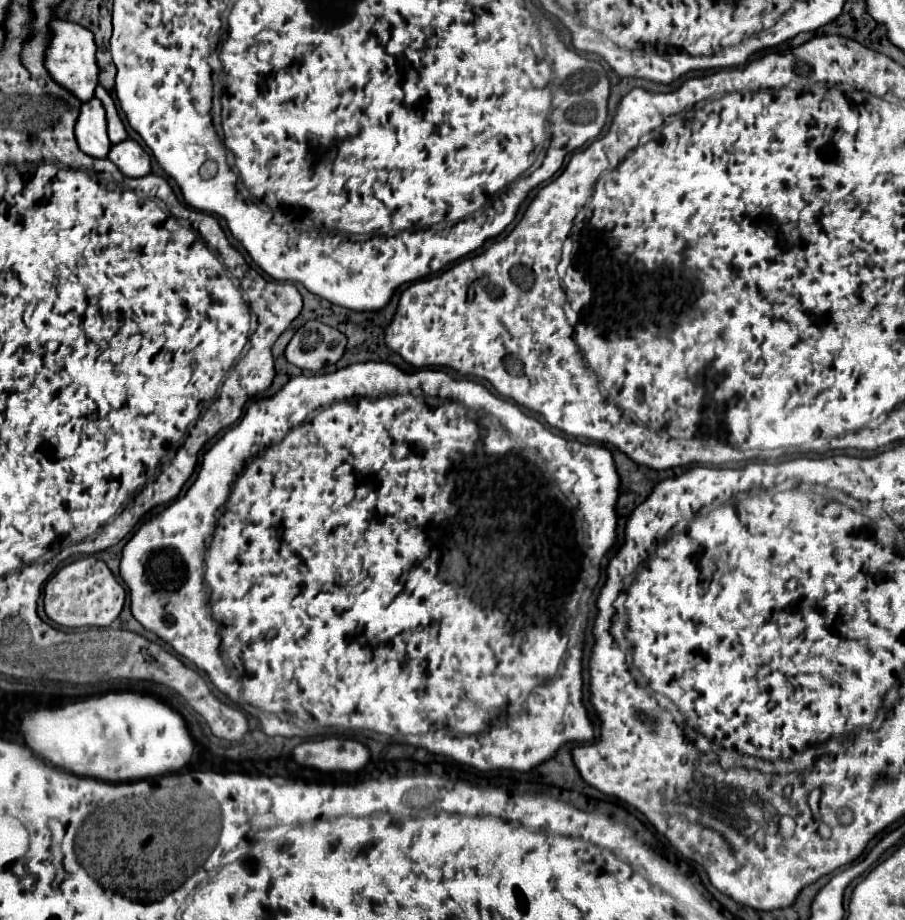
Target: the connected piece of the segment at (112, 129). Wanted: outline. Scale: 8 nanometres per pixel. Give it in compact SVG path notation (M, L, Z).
M99 85L95 89L95 97L101 99L101 103L103 103L105 111L107 111L107 133L109 133L111 143L117 145L117 143L125 141L127 139L127 131L125 131L125 125L123 125L123 121L121 121L121 117L117 113L117 107L115 107L115 101L111 99L111 95Z

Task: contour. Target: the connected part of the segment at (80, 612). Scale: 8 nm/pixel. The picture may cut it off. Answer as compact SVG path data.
M81 557L63 565L45 585L43 607L49 619L61 627L107 627L121 613L125 589L115 581L109 567L95 557Z

